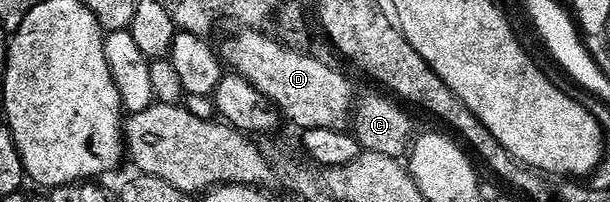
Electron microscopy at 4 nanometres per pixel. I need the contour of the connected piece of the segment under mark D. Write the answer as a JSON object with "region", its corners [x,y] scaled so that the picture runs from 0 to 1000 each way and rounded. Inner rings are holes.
{"region":[[[397,129],[393,149],[395,158],[392,158],[390,173],[382,173],[377,183],[377,193],[366,198],[362,233],[359,228],[359,272],[366,297],[367,327],[380,342],[384,356],[387,356],[387,366],[397,371],[405,401],[411,401],[411,421],[418,421],[418,441],[425,460],[431,460],[434,475],[438,475],[438,485],[449,510],[456,554],[459,554],[466,584],[469,569],[469,579],[474,584],[484,624],[487,624],[487,639],[498,639],[502,629],[543,629],[552,639],[561,624],[559,604],[562,604],[564,589],[567,604],[567,594],[574,584],[575,535],[580,525],[582,455],[579,460],[577,421],[572,416],[570,401],[566,396],[549,337],[538,332],[530,297],[518,292],[518,282],[513,272],[500,272],[507,262],[495,262],[492,248],[467,228],[466,213],[456,203],[452,188],[448,188],[448,198],[439,193],[439,183],[434,173],[426,173],[430,163],[426,149],[405,129]]]}

